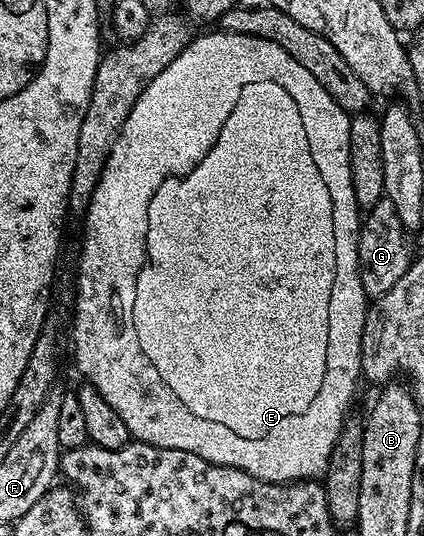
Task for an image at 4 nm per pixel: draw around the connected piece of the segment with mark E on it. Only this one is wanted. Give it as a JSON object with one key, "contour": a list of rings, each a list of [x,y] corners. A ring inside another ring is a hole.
{"contour":[[[216,31],[217,33],[205,33],[202,37],[194,36],[185,50],[139,95],[135,107],[131,107],[131,115],[123,123],[111,151],[107,155],[107,163],[101,172],[99,183],[89,200],[89,207],[83,214],[85,220],[85,234],[81,237],[81,258],[77,261],[77,306],[73,309],[73,357],[77,360],[77,369],[86,377],[88,384],[99,395],[103,397],[123,419],[127,425],[127,431],[134,442],[143,445],[154,445],[160,449],[174,449],[175,451],[187,451],[191,455],[199,455],[199,459],[209,461],[212,465],[226,465],[241,469],[245,473],[250,473],[255,479],[260,481],[271,481],[274,485],[284,485],[286,483],[296,483],[317,479],[324,474],[328,465],[329,456],[336,443],[337,436],[341,433],[346,424],[345,412],[349,409],[349,404],[353,401],[353,388],[359,382],[361,372],[361,336],[363,335],[363,323],[365,322],[365,310],[367,308],[367,298],[363,287],[357,289],[357,282],[353,281],[353,263],[357,260],[357,241],[329,241],[329,209],[359,209],[353,188],[351,187],[351,167],[349,166],[349,122],[350,114],[342,109],[332,95],[323,91],[319,83],[306,71],[279,43],[271,43],[267,39],[252,37],[246,33],[227,33]],[[225,129],[229,132],[229,149],[237,156],[237,165],[230,169],[193,169],[217,144],[221,141]],[[169,185],[182,185],[178,193],[168,193]]]}

